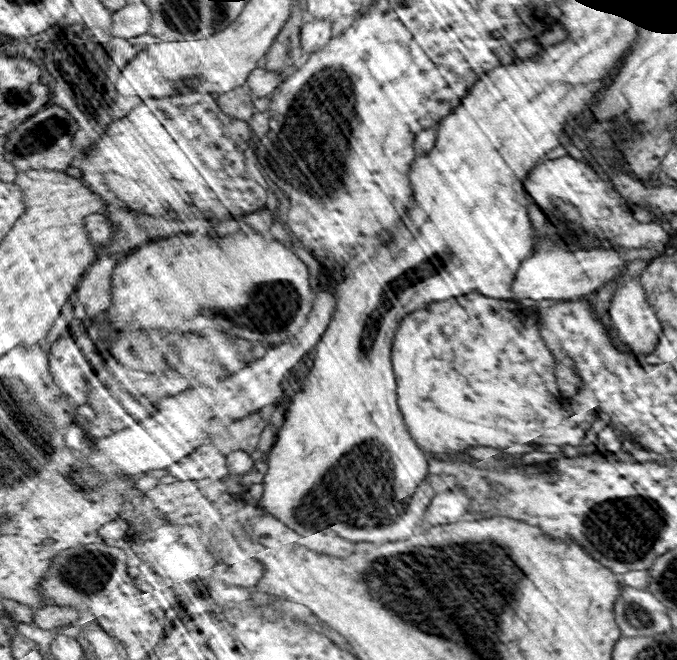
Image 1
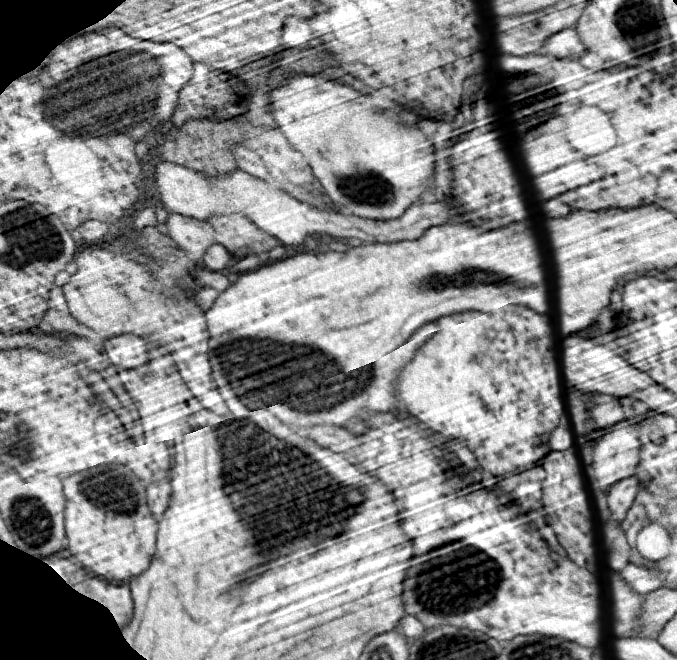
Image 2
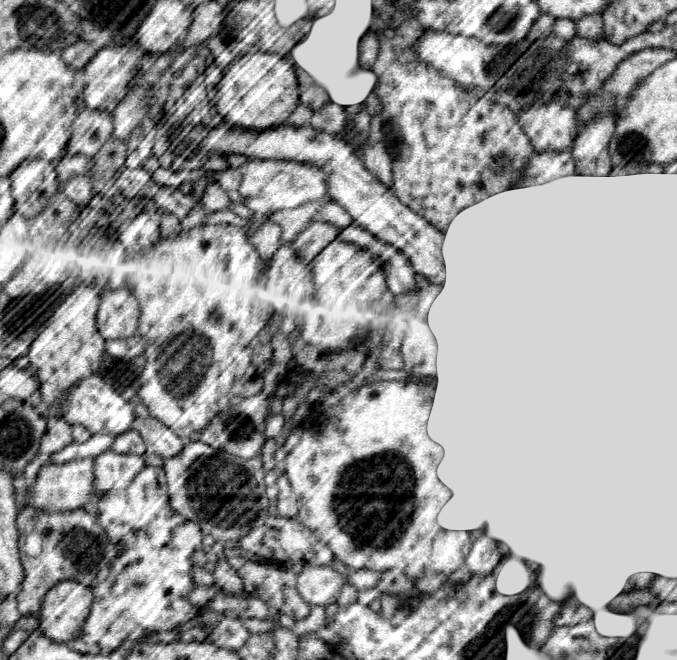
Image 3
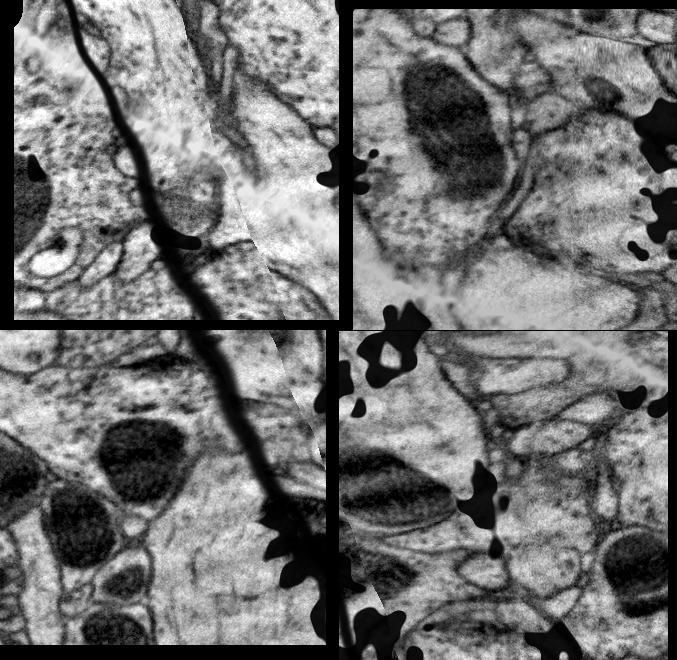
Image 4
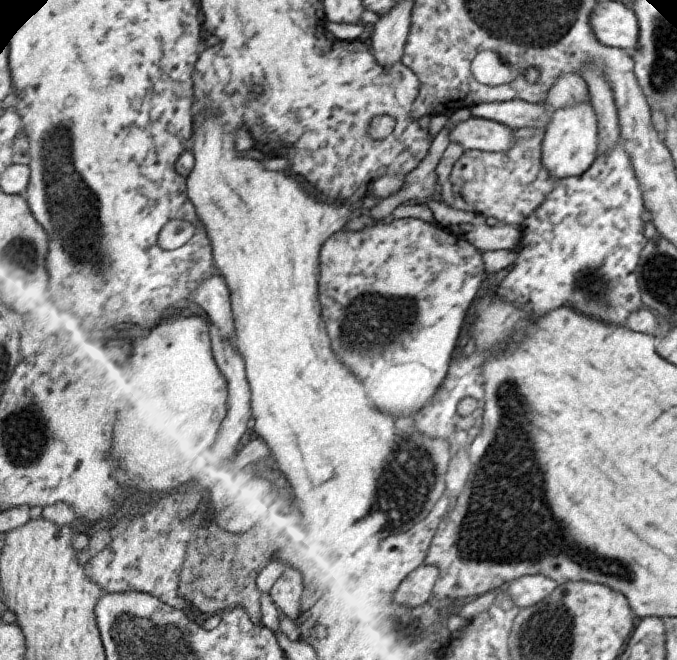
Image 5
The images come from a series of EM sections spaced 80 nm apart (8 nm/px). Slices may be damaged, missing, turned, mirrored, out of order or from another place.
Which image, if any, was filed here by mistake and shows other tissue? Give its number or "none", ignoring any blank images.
3

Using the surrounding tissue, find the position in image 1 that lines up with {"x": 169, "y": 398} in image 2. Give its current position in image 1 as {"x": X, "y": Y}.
{"x": 308, "y": 574}

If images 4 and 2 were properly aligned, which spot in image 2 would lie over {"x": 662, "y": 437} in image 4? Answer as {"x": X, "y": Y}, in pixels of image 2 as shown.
{"x": 109, "y": 166}

